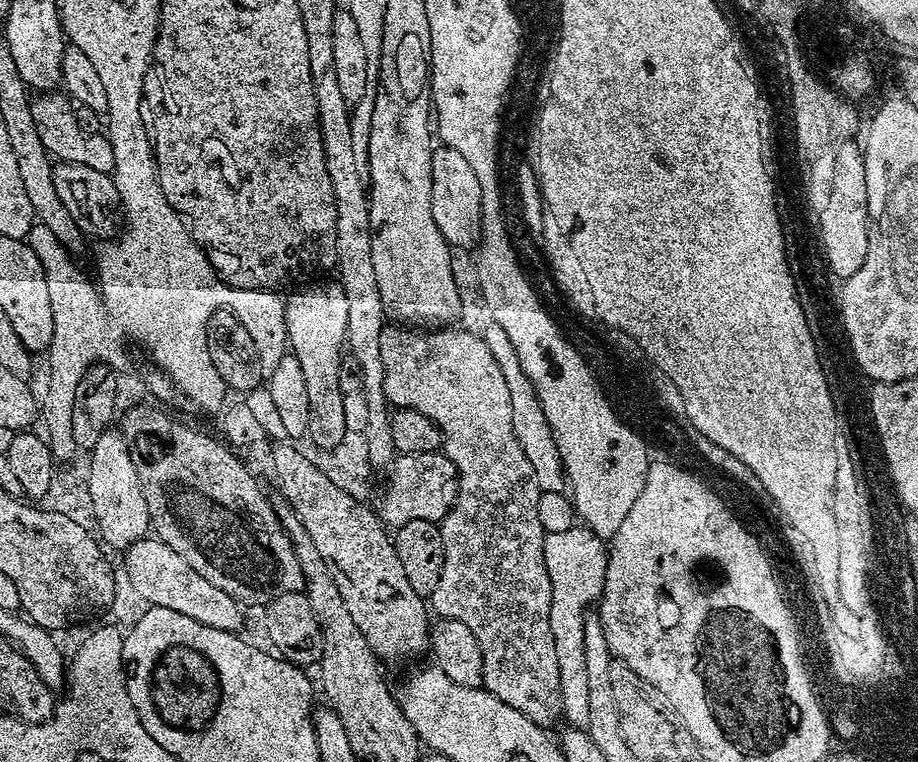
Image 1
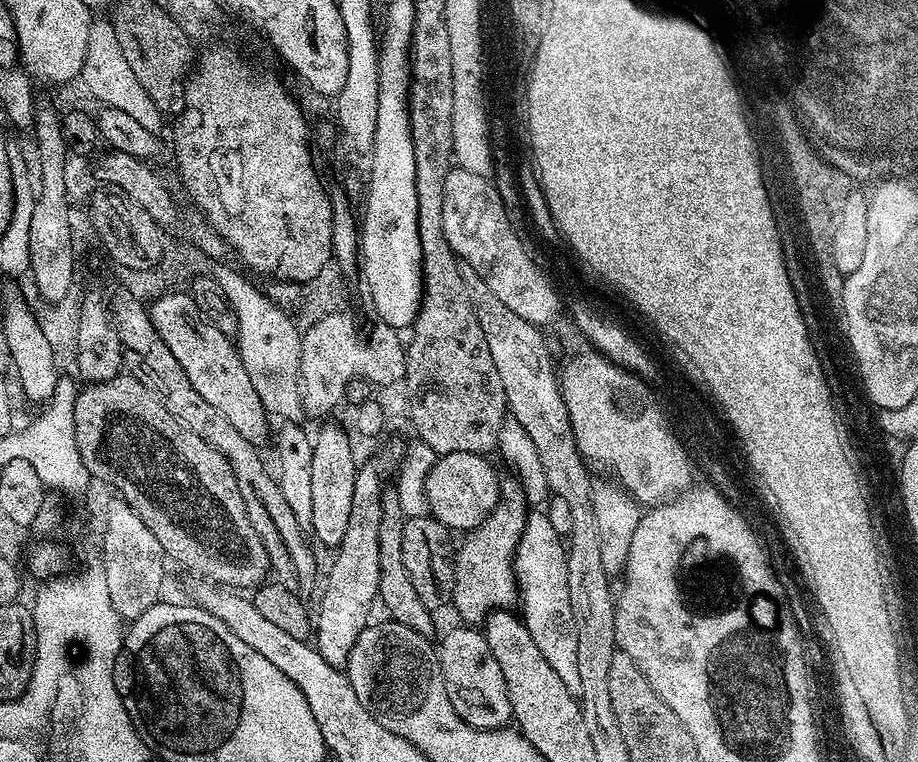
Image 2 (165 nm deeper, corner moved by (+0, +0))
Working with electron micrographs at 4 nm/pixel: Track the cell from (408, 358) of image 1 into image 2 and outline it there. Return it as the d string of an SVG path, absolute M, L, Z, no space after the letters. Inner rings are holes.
M515 478L500 485L500 501L478 527L471 529L455 549L456 581L451 607L468 626L480 626L491 612L512 610L517 607L520 588L516 585L516 547L530 515L530 505Z

